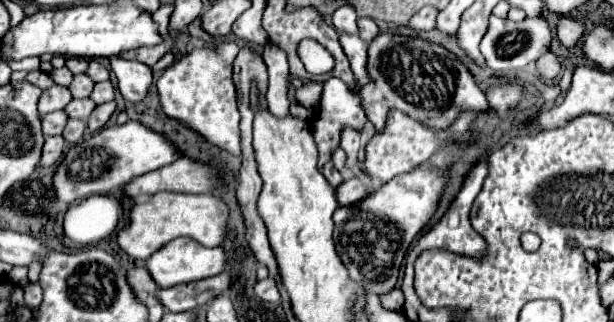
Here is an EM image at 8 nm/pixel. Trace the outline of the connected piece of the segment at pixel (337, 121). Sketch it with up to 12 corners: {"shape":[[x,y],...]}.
{"shape":[[341,79],[323,83],[309,129],[319,169],[339,147],[341,131],[367,123],[359,93]]}

